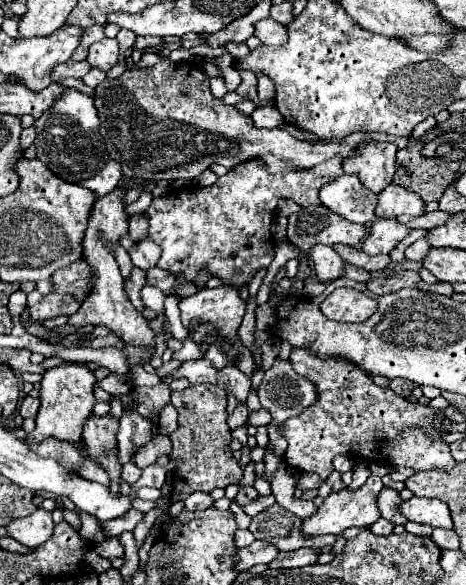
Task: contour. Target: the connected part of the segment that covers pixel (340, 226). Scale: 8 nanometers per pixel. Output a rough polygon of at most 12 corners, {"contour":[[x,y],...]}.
{"contour":[[327,206],[289,216],[287,238],[309,252],[313,244],[361,246],[367,226]]}

